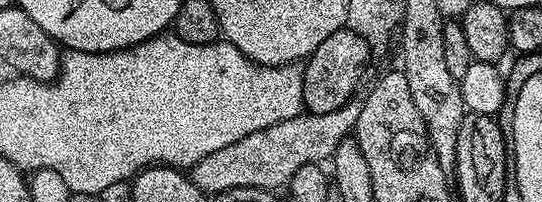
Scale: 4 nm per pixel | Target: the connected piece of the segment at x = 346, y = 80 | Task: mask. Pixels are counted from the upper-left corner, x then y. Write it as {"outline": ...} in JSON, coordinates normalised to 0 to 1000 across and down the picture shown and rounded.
{"outline":[[[631,144],[611,163],[589,243],[572,262],[559,312],[559,530],[572,569],[618,559],[661,465],[659,426],[673,371],[673,327],[681,312],[685,213],[662,163]]]}

